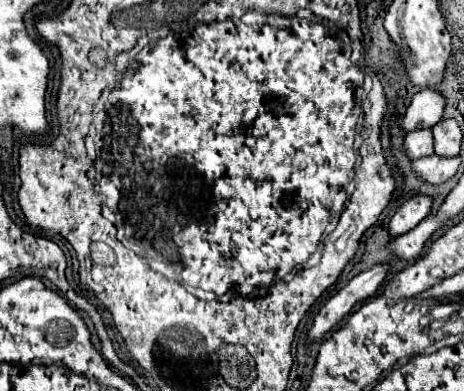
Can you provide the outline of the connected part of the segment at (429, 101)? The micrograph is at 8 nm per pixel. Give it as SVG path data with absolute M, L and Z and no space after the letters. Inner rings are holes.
M421 89L415 93L411 105L407 107L407 113L401 121L401 127L405 131L415 131L415 129L425 129L433 127L443 119L445 113L445 97L435 91L435 89Z

